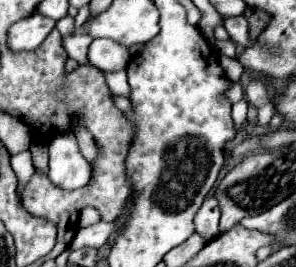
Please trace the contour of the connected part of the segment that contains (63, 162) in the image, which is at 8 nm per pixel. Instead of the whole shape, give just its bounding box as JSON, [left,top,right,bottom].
[49,134,91,190]

